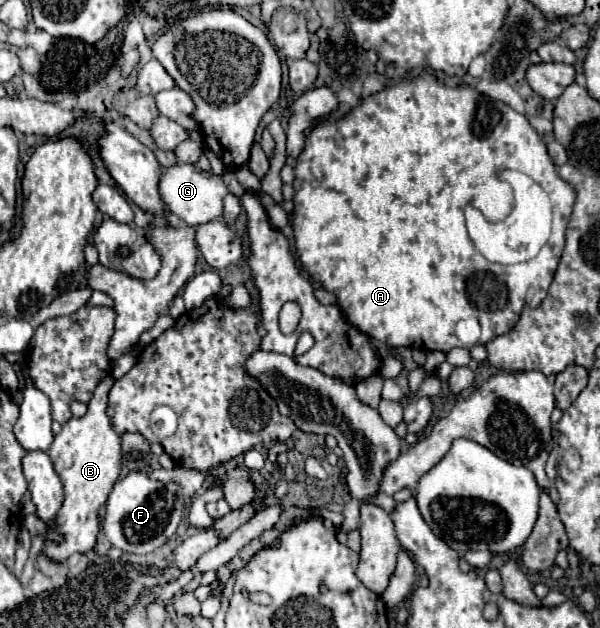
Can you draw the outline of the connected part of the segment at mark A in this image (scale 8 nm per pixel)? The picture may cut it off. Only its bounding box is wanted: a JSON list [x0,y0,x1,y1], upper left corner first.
[292,72,576,352]

